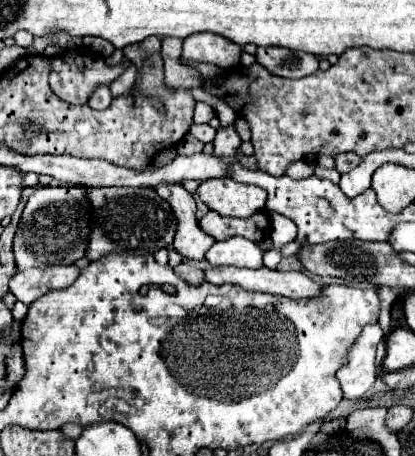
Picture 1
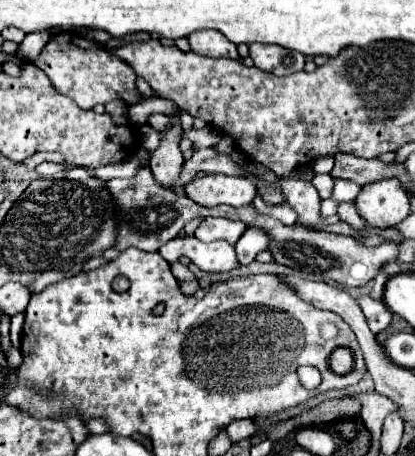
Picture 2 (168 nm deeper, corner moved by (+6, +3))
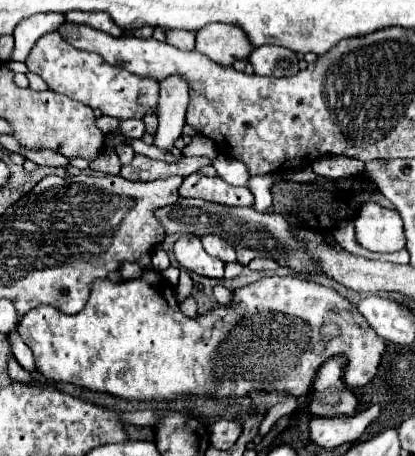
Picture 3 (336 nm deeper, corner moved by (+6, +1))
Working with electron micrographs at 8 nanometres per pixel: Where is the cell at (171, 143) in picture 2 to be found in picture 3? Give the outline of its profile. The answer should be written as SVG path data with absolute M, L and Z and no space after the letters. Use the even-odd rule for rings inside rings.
M167 77L165 81L161 81L159 103L157 103L159 127L157 127L155 143L153 143L161 151L171 151L175 147L175 141L183 133L185 109L189 103L187 89L189 87L181 77Z

